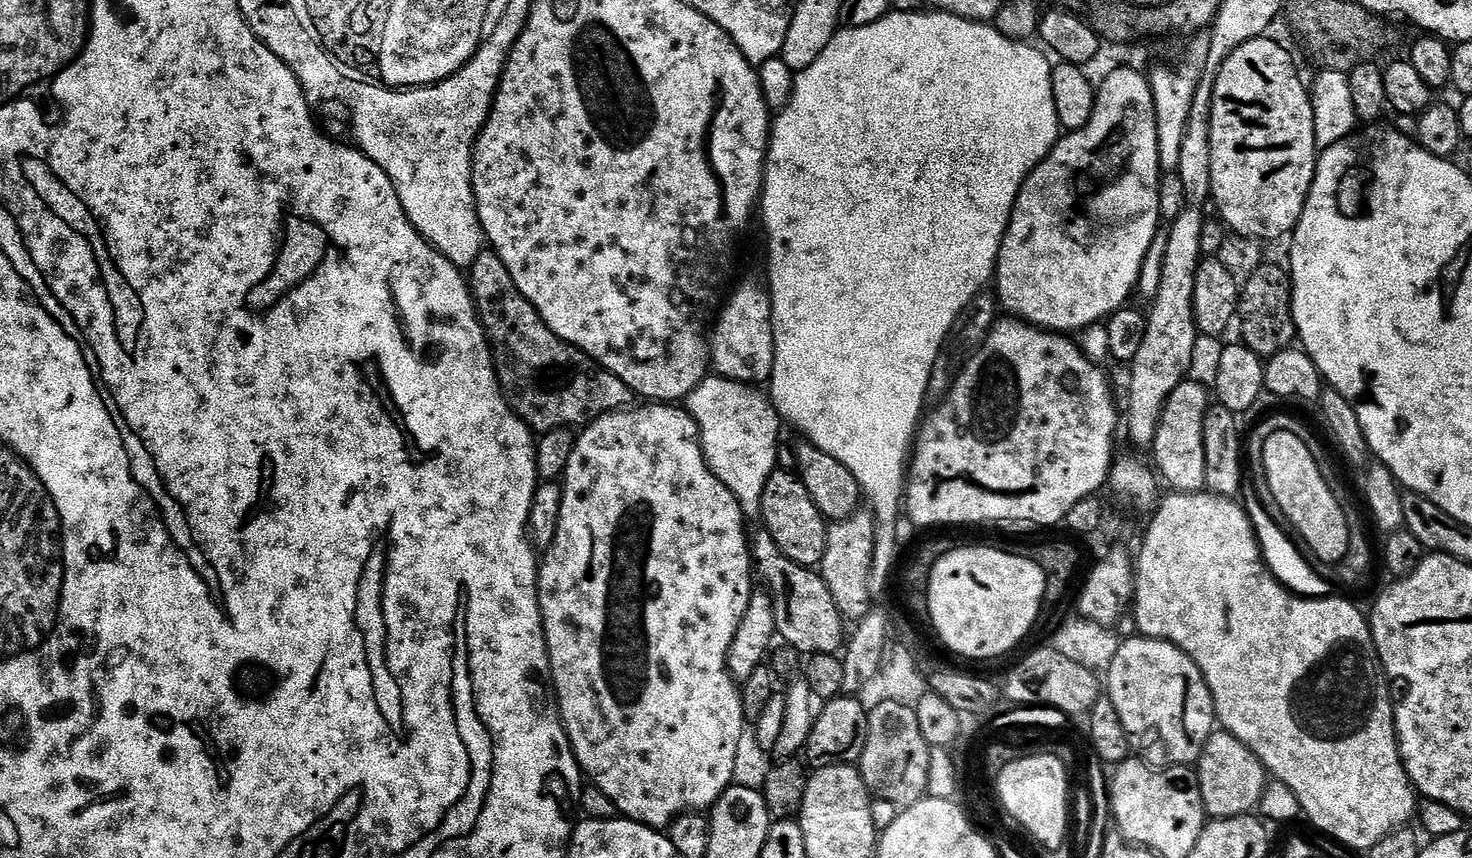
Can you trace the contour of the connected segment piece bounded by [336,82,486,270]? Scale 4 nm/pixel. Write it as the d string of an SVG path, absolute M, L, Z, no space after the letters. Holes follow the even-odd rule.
M361 82L358 86L358 100L338 102L336 108L342 109L339 119L344 122L348 120L352 136L357 140L353 141L360 151L365 152L390 178L405 214L421 236L457 268L471 269L486 240L480 222L480 209L472 193L472 145L486 119L483 102L472 100L476 96L472 88L447 96L446 93L439 92L439 87L436 86L408 86L397 90L380 82L375 83ZM444 104L448 108L461 104L468 113L465 116L451 116L444 112Z

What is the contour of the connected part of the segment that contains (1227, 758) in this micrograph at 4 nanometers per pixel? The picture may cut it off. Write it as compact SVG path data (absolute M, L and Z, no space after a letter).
M1223 730L1212 733L1198 761L1198 779L1202 790L1205 813L1217 820L1232 816L1246 816L1259 809L1264 788L1270 782L1270 773L1248 745L1237 736Z

